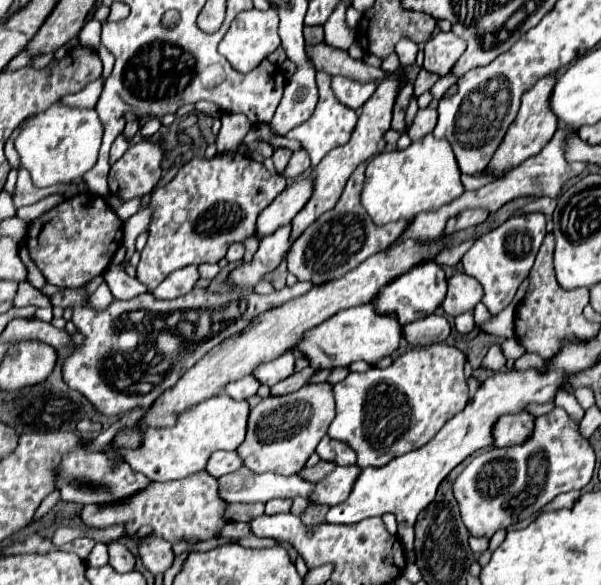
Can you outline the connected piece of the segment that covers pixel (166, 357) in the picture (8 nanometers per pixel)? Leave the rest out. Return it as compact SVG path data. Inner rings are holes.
M297 282L295 286L285 286L267 296L237 288L219 294L205 288L193 288L187 296L177 300L157 300L151 292L145 292L131 300L113 300L105 310L91 308L85 290L64 289L49 296L49 300L53 307L73 310L73 324L85 340L65 358L63 382L85 394L97 412L105 416L123 414L133 408L149 408L213 346L231 334L243 332L251 320L265 310L303 296L311 288L311 282ZM201 310L209 316L203 318L203 326L199 324Z

